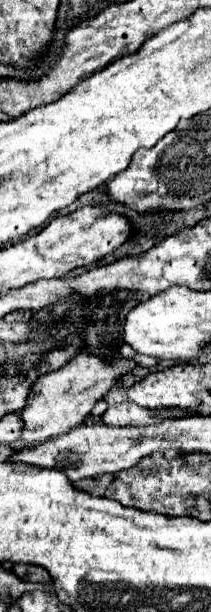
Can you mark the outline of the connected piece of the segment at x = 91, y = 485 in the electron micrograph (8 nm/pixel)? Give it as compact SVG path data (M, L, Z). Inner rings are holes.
M97 476L95 480L79 480L79 484L75 484L75 486L87 490L93 496L103 496L103 492L105 492L107 484L111 484L111 480L113 480L113 476Z

